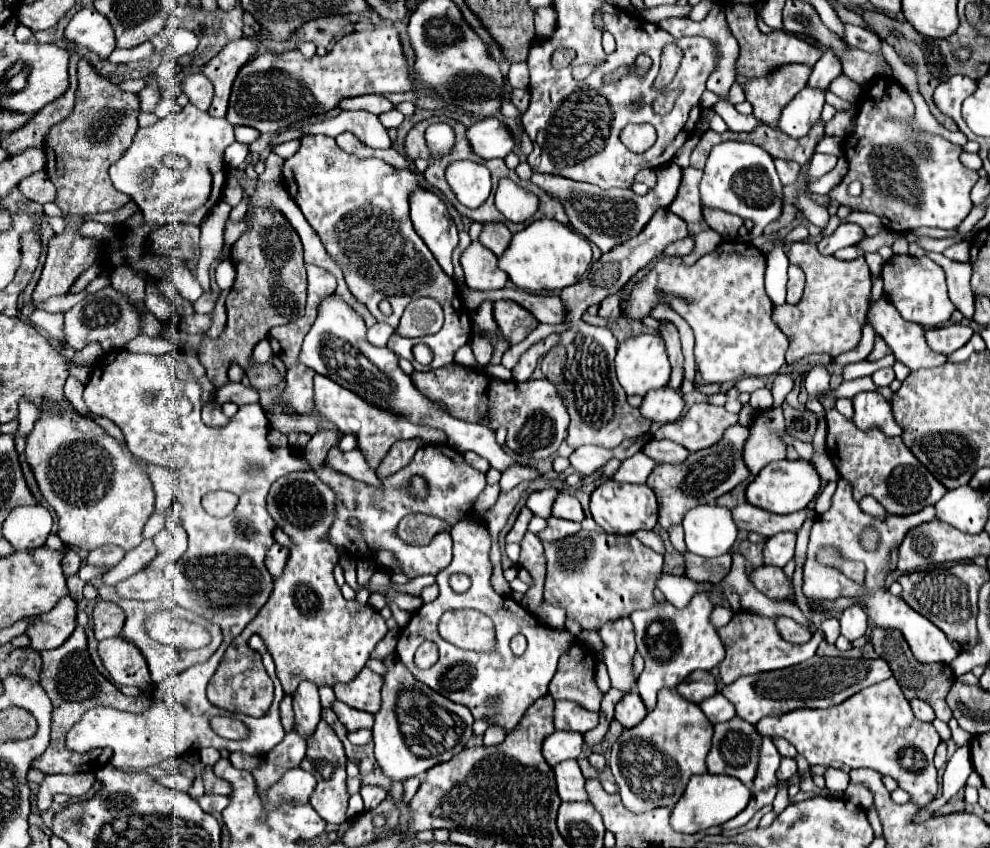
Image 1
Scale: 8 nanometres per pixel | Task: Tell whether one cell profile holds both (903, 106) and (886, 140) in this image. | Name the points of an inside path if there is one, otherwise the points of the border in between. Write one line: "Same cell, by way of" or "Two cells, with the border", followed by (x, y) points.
Same cell, by way of (897, 124)

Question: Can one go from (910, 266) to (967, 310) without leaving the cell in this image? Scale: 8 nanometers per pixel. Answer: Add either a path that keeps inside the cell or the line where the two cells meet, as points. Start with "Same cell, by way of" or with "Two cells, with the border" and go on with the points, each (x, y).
Two cells, with the border (927, 256), (944, 269), (949, 298), (952, 300), (956, 310)

